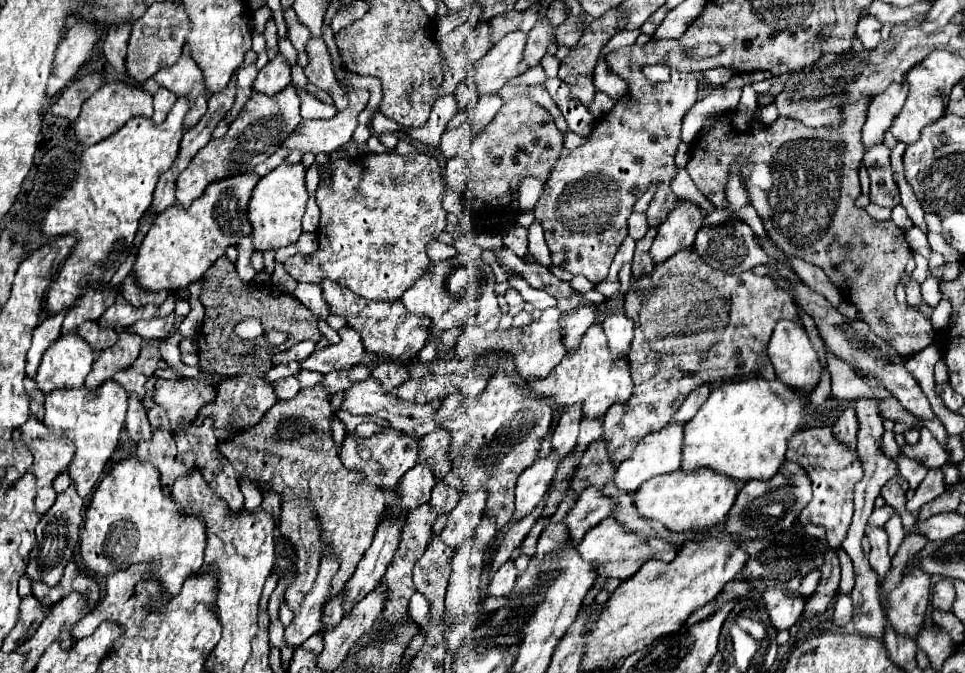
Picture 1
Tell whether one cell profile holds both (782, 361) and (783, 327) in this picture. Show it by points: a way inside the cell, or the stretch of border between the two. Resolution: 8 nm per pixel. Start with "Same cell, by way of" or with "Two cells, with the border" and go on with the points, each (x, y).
Same cell, by way of (783, 343)

